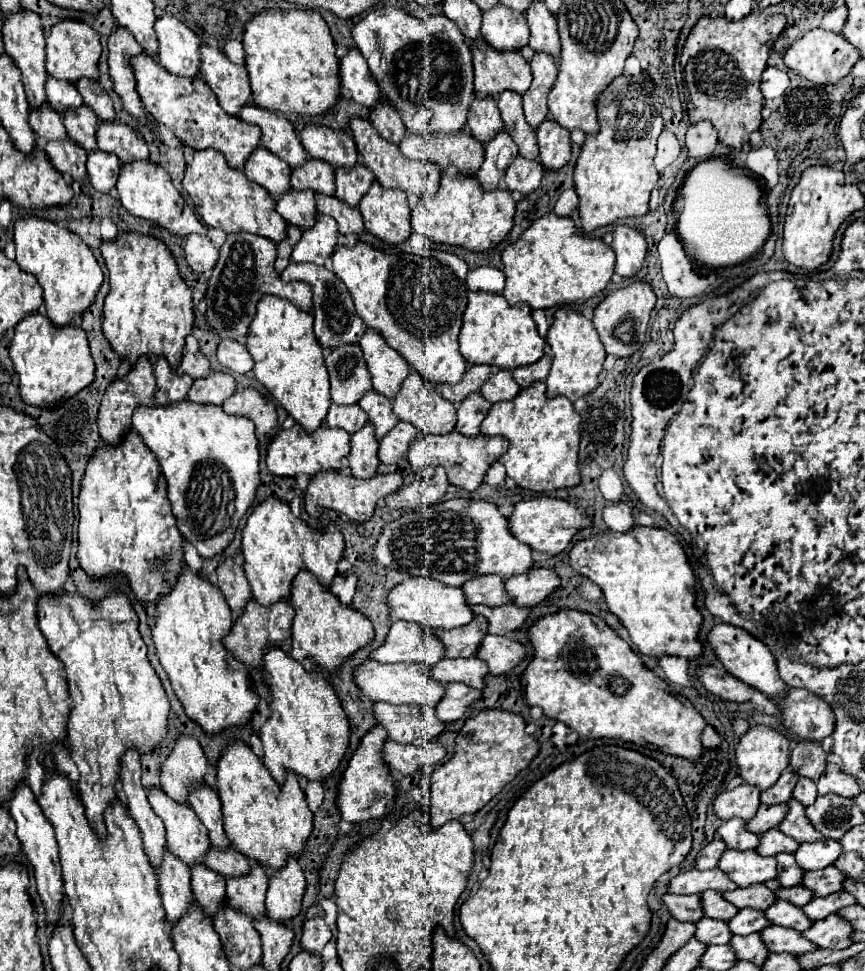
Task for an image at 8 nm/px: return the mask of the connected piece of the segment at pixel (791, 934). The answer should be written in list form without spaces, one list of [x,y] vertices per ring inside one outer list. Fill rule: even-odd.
[[[770,926],[760,932],[764,942],[772,952],[792,952],[792,954],[806,954],[812,950],[818,950],[808,938],[804,938],[800,932],[784,926]]]

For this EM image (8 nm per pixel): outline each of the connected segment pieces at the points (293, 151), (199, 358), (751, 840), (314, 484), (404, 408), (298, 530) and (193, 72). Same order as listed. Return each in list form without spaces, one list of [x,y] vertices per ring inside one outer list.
[[[254,104],[242,108],[240,118],[248,124],[262,128],[262,146],[282,158],[290,168],[300,168],[308,160],[308,152],[298,140],[294,126],[286,120],[284,114],[276,114]]]
[[[184,352],[184,358],[178,366],[178,374],[188,374],[190,378],[204,378],[208,376],[208,372],[210,372],[210,364],[200,352],[196,354]]]
[[[732,818],[718,828],[718,836],[728,844],[728,848],[736,848],[736,850],[756,848],[756,844],[760,842],[760,836],[754,832],[748,832],[746,824],[748,824],[746,820]]]
[[[348,470],[342,472],[322,472],[310,478],[308,490],[306,490],[306,510],[334,510],[338,514],[348,516],[356,522],[366,522],[372,518],[376,504],[380,498],[386,498],[388,494],[394,494],[402,486],[402,476],[398,472],[394,474],[376,474],[370,480],[356,480]]]
[[[414,368],[394,398],[392,412],[398,420],[414,424],[420,434],[450,434],[456,426],[456,406],[424,382]]]
[[[268,498],[248,516],[242,532],[242,554],[246,560],[244,572],[254,600],[260,606],[272,606],[290,596],[292,580],[300,570],[312,572],[324,588],[330,588],[338,574],[338,562],[344,554],[344,536],[334,524],[330,524],[322,534],[314,532],[304,520],[290,512],[288,504]]]
[[[162,14],[154,24],[160,50],[158,64],[174,76],[194,78],[200,70],[200,38],[170,14]]]

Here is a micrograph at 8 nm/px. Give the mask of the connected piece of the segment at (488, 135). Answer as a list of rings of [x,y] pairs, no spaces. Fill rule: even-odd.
[[[474,98],[470,106],[470,116],[468,116],[468,130],[476,140],[482,140],[486,144],[496,136],[496,132],[502,132],[504,122],[500,118],[496,100],[492,98]]]

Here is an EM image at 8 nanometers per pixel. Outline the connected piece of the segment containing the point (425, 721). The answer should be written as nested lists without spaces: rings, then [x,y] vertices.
[[[386,702],[374,704],[374,716],[388,732],[388,738],[402,744],[414,740],[434,740],[442,734],[444,722],[438,720],[430,706],[394,706]]]

